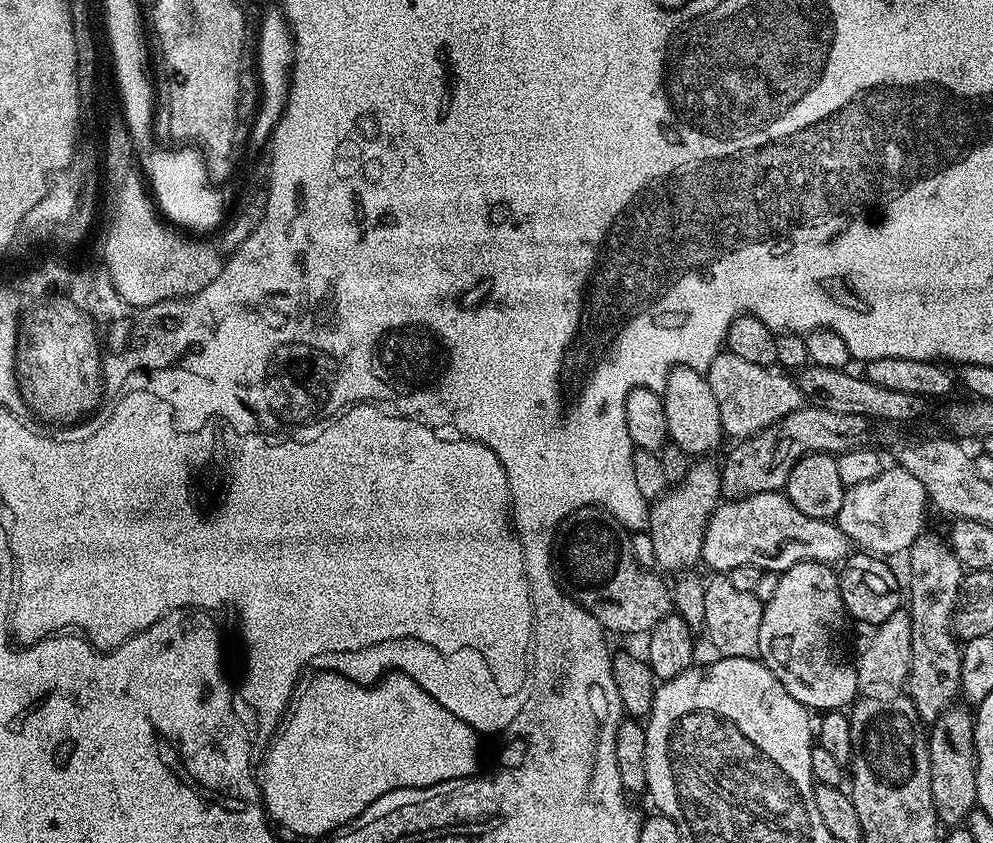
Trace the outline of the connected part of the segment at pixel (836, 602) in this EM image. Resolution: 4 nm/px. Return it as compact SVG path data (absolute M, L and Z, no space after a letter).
M803 560L794 566L790 566L785 572L779 573L780 581L778 582L777 590L774 593L774 598L764 607L762 614L761 625L758 633L758 650L760 651L759 659L770 671L774 674L774 678L778 678L778 682L782 682L782 686L786 686L786 690L790 694L790 698L798 698L798 702L804 705L809 710L844 710L849 707L857 699L858 693L861 691L859 678L856 674L855 667L851 663L840 664L840 627L846 621L846 613L844 603L842 602L842 594L840 593L840 578L835 567L819 564L818 562L810 562Z

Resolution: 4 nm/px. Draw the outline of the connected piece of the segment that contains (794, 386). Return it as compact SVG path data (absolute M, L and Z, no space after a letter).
M727 350L720 351L714 362L710 362L706 369L706 379L718 401L718 414L722 414L725 437L733 436L731 439L736 442L757 436L763 428L776 424L806 404L799 383L791 375L771 367L755 365L754 362L746 362Z

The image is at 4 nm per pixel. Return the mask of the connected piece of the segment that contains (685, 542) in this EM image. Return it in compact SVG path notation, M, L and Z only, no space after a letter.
M700 458L689 463L688 473L681 484L669 487L668 491L651 505L648 514L648 535L653 540L655 567L668 572L684 574L695 569L702 560L702 542L708 519L722 500L720 491L720 468L711 464L711 459Z

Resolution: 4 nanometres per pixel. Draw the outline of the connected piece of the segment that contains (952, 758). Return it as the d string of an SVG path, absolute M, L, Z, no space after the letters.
M953 706L947 708L930 726L930 794L941 825L960 826L977 807L976 802L976 721L971 711Z

